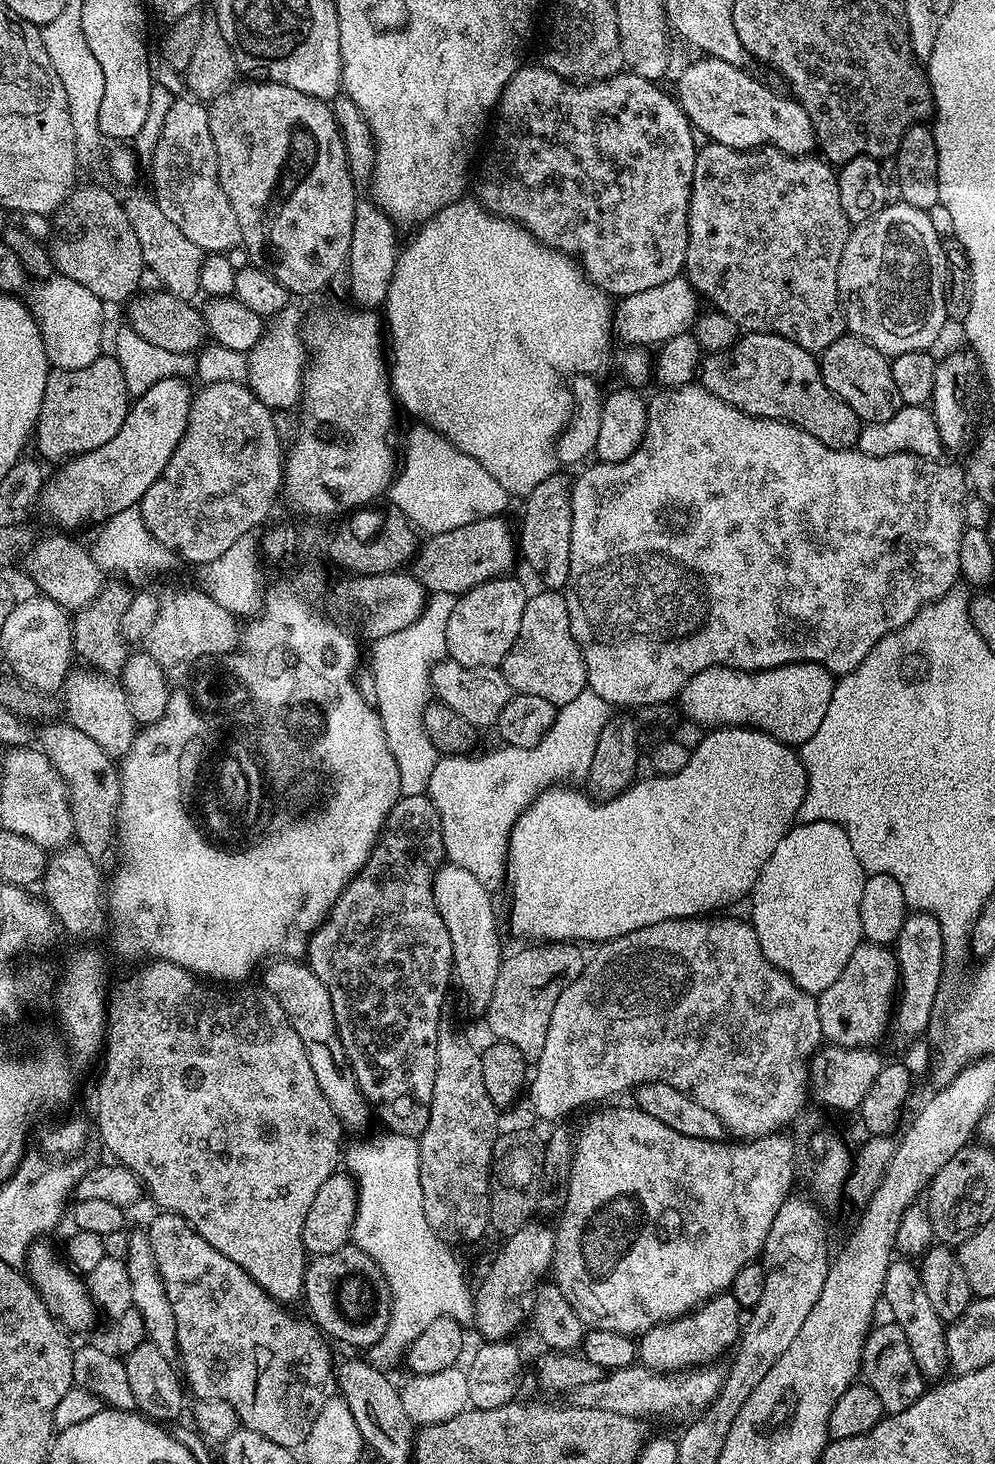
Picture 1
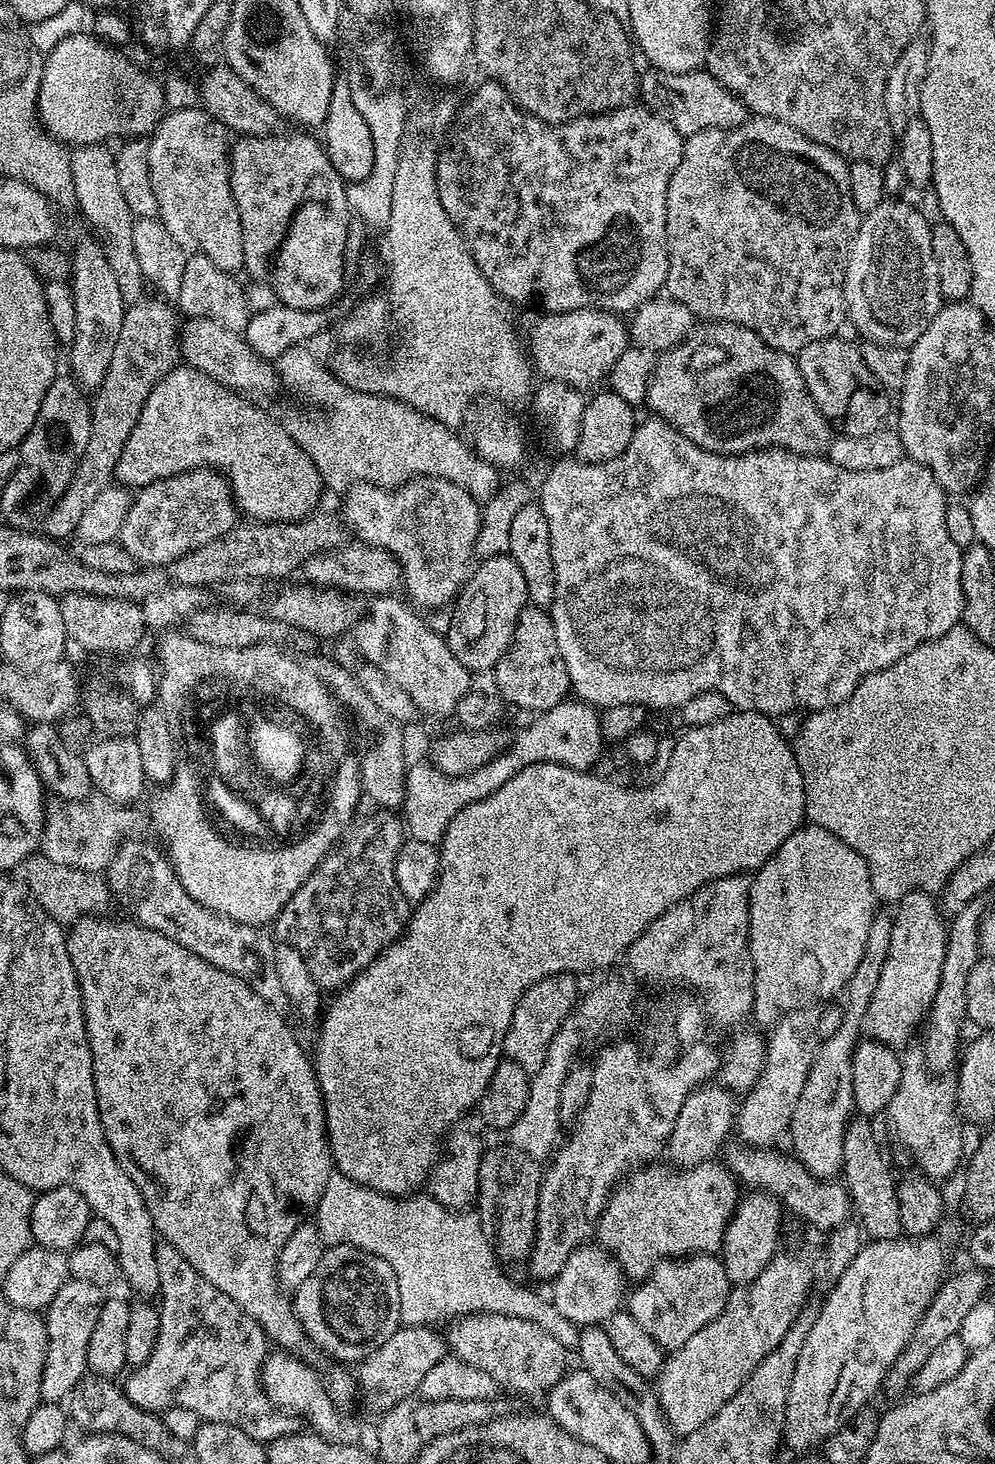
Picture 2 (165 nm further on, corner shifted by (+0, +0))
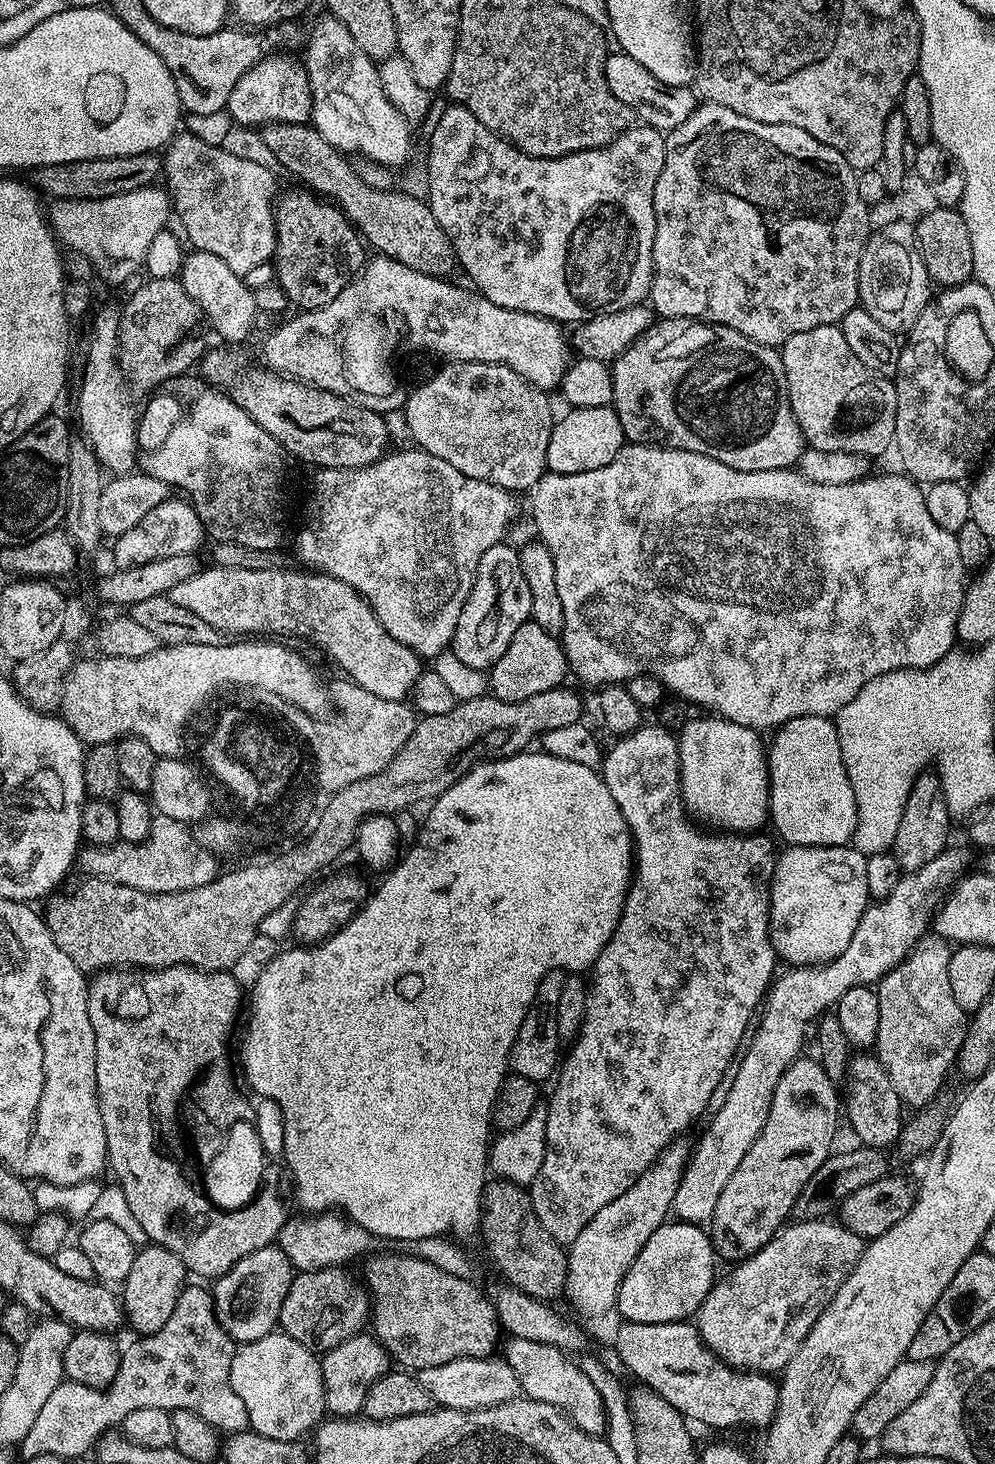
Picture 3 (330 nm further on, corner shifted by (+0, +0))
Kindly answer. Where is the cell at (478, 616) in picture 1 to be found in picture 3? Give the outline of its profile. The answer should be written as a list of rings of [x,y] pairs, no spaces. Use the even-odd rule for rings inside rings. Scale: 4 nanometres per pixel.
[[[508,542],[490,546],[490,550],[482,554],[466,606],[462,606],[462,614],[458,614],[450,652],[468,668],[491,669],[498,658],[506,654],[506,646],[510,646],[510,638],[514,638],[518,626],[529,623],[531,615],[530,590],[522,575],[519,551],[515,547],[512,549]]]

